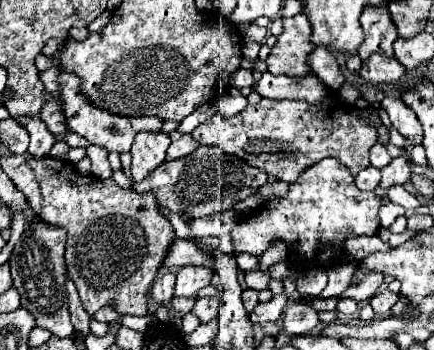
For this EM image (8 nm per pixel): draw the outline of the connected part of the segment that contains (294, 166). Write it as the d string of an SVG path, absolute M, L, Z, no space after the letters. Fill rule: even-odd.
M327 90L325 100L317 104L263 98L257 104L247 104L243 112L231 118L215 114L191 134L199 144L221 146L227 154L235 154L247 164L289 184L293 184L305 168L327 156L341 160L349 172L357 176L357 172L369 166L369 150L377 144L377 130L373 124L363 120L351 106L345 106L331 90ZM261 156L267 156L267 160L261 160Z

